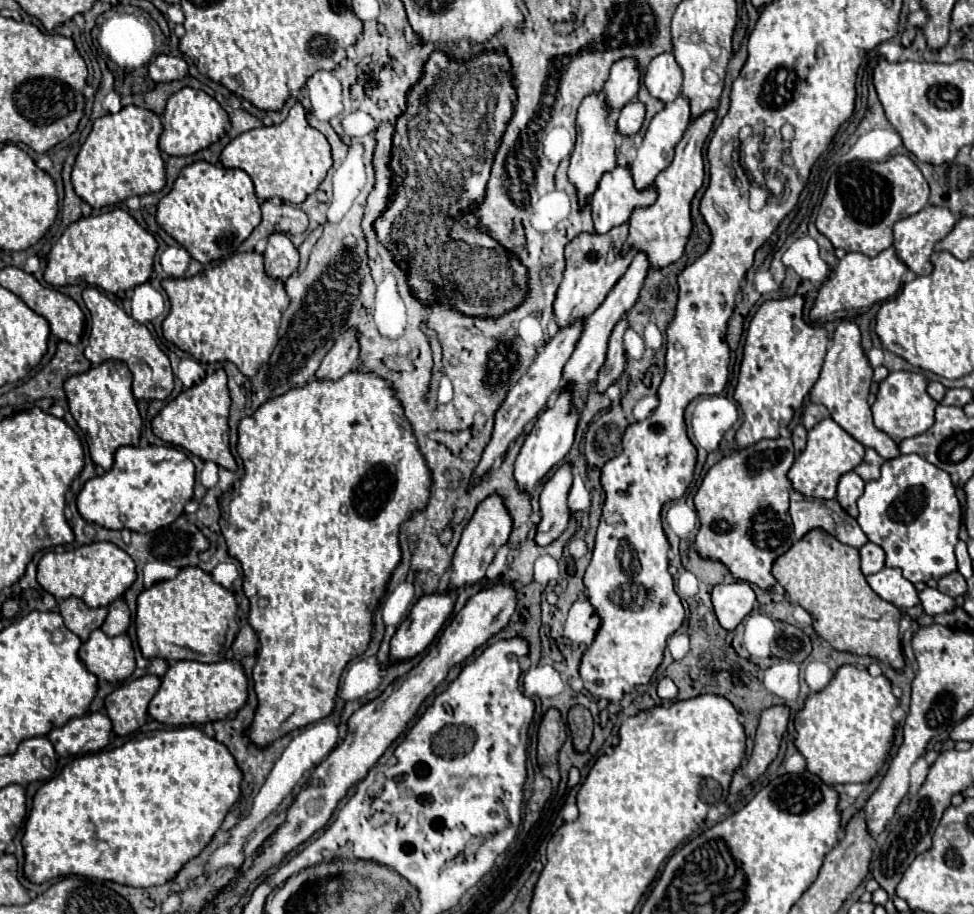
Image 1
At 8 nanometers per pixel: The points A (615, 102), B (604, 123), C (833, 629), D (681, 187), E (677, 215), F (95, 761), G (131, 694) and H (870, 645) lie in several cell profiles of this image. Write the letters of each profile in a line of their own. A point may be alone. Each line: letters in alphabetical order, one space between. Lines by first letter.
A
B
C H
D E
F
G

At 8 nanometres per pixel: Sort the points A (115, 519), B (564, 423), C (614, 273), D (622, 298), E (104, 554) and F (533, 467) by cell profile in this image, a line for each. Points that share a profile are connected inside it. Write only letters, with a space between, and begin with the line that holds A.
A
B F
C
D
E

